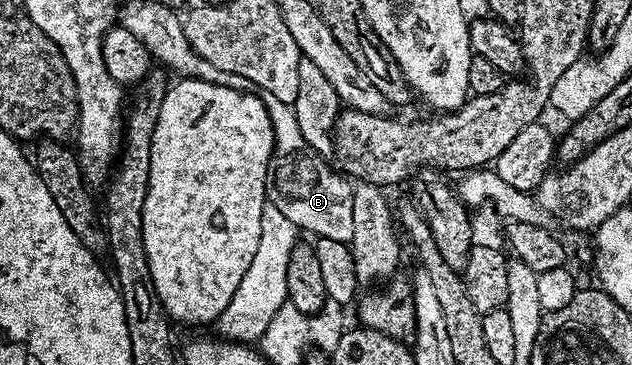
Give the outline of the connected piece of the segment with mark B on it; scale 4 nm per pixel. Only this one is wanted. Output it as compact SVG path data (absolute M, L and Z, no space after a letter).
M268 92L262 93L265 110L269 110L271 125L275 131L275 145L271 161L267 167L267 203L277 206L289 222L293 222L296 229L308 228L312 232L312 237L333 238L337 242L350 245L353 238L353 187L352 181L347 176L340 174L332 165L327 165L328 161L320 156L309 142L305 142L305 134L301 134L301 126L297 126L294 107L285 102L281 102L275 95Z

